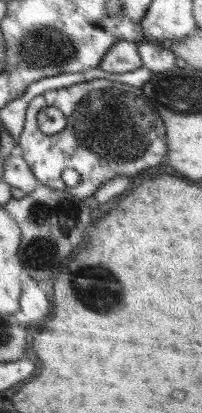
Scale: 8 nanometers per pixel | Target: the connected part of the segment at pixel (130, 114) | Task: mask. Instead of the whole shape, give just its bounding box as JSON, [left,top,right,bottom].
[18,78,167,200]

